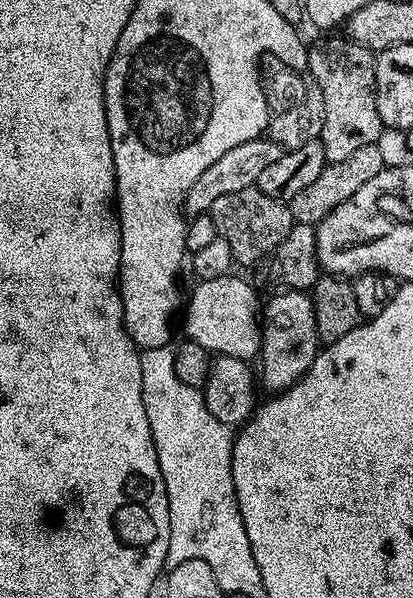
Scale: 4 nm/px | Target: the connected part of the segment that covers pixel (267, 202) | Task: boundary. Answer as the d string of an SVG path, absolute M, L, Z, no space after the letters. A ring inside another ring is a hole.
M257 185L220 196L208 213L216 224L218 237L228 240L228 248L232 248L232 256L239 267L254 266L261 258L262 261L269 259L295 224L289 205L272 196L264 196Z

